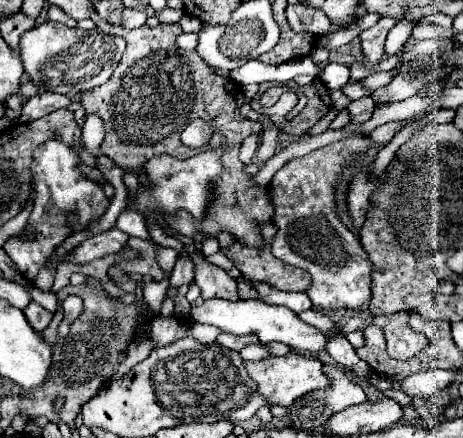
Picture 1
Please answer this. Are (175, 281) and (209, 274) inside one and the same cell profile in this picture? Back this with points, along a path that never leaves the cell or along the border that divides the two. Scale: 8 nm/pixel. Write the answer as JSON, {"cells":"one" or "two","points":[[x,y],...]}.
{"cells":"two","points":[[188,255],[189,258],[192,259],[192,261],[195,264],[194,282]]}

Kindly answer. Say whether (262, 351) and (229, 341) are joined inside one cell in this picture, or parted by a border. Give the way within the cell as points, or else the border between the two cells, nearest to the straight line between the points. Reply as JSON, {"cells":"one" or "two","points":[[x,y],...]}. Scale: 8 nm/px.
{"cells":"two","points":[[240,353],[240,351],[243,350],[247,345],[262,344]]}

